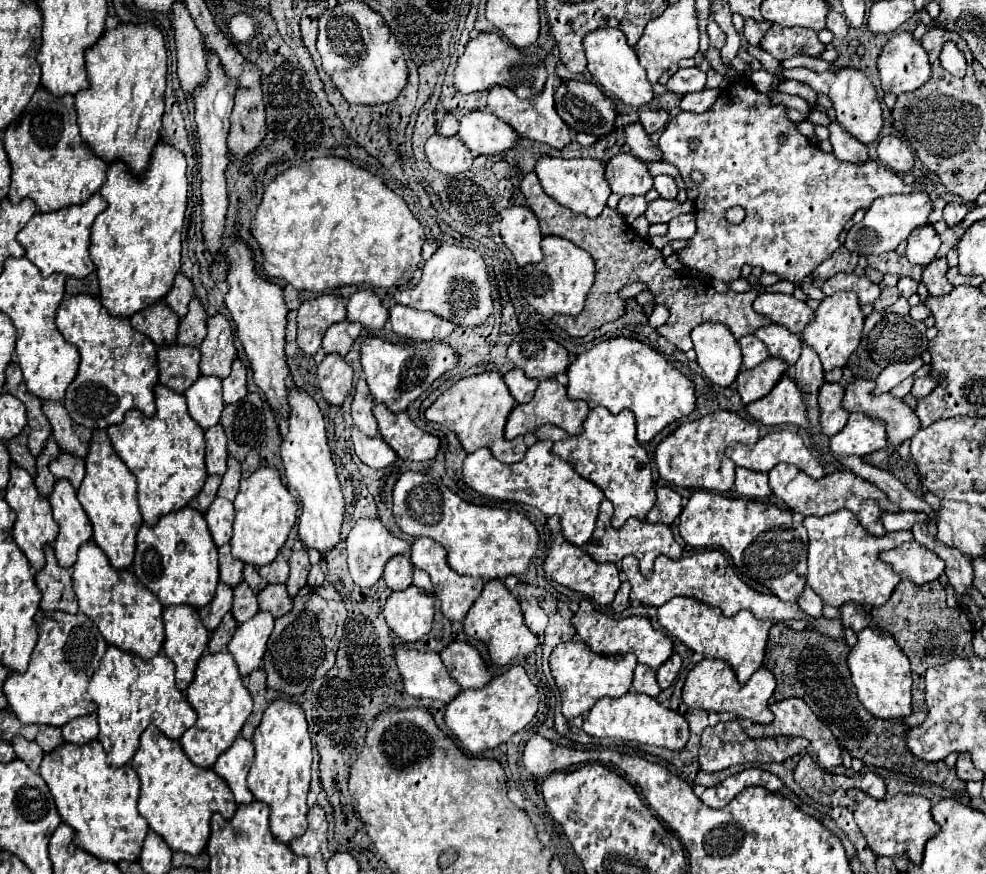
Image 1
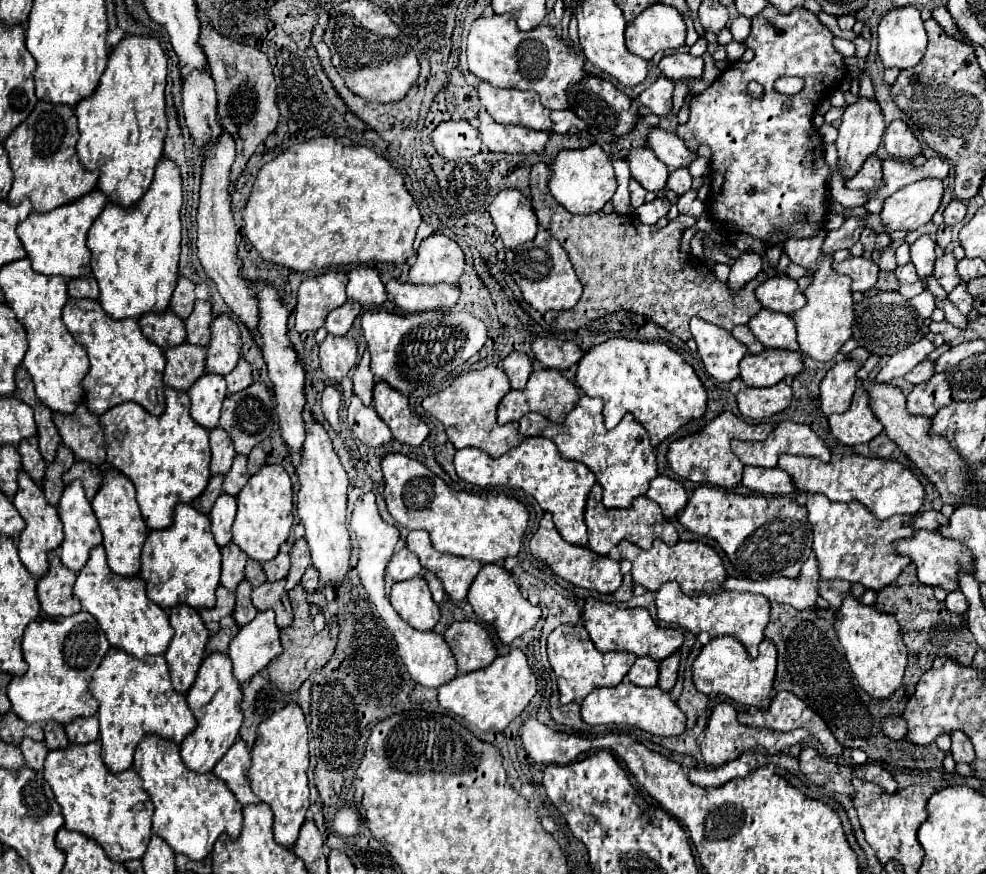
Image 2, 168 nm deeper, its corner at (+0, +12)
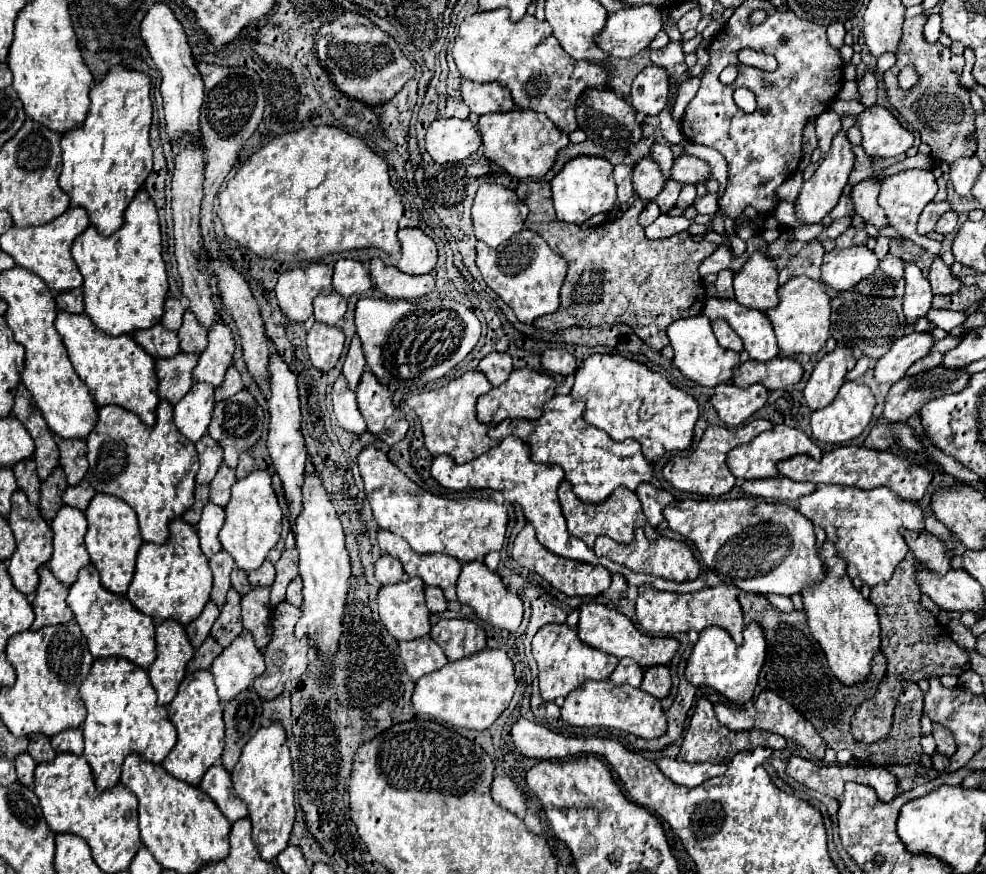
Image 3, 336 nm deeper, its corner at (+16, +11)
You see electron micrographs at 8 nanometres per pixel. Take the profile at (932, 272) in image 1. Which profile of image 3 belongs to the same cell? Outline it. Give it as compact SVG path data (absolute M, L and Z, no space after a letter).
M936 257L932 267L928 269L928 281L934 295L946 295L960 289L960 281L950 273L950 267L940 257Z

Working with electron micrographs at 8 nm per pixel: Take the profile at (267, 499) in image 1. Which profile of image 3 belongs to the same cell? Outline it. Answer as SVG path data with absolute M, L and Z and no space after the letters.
M262 469L252 471L248 477L238 479L232 485L232 497L226 505L226 521L224 527L220 529L222 549L228 551L234 557L236 565L244 571L252 571L260 567L268 551L280 539L280 531L282 531L280 519L282 519L282 511L278 507L276 493L270 485L270 473Z

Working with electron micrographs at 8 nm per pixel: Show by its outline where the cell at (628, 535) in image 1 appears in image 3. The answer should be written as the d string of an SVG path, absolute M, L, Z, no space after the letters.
M564 481L558 489L558 497L560 497L560 503L562 503L562 511L564 511L564 517L568 521L568 531L582 539L590 549L594 547L594 541L600 537L600 535L606 535L614 541L620 541L620 543L630 543L634 539L634 527L642 527L646 537L650 541L656 541L658 537L658 531L652 529L652 525L646 521L644 513L642 513L642 505L636 497L634 491L630 489L616 489L612 497L608 497L604 503L600 505L586 505L582 503L574 491L572 491L572 485L568 481Z

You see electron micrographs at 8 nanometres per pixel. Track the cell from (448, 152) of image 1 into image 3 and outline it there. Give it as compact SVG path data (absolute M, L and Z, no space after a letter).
M436 119L426 133L426 151L436 163L462 161L480 145L480 133L472 121Z

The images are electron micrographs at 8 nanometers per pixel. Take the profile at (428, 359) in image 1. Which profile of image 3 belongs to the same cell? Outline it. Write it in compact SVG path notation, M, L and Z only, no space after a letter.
M436 295L434 297L424 297L418 301L386 301L386 299L372 299L372 297L362 297L356 303L354 309L356 317L356 333L362 341L362 351L366 357L368 369L376 375L380 383L390 387L392 391L400 387L422 387L428 381L444 377L454 365L458 365L478 343L480 337L480 321L474 315L472 309L466 305L444 297Z

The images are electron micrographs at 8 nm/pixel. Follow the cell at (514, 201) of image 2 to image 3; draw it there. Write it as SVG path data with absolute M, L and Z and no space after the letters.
M486 183L478 189L472 205L474 233L488 247L498 247L524 229L528 207L518 195L502 185Z

